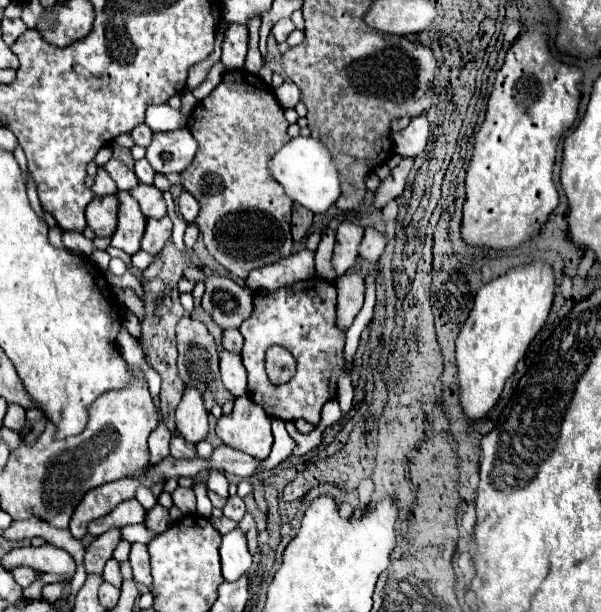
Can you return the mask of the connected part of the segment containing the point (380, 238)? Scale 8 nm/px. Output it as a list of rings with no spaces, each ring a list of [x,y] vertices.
[[[365,228],[365,236],[361,242],[361,258],[369,260],[369,262],[377,262],[381,258],[381,254],[387,248],[387,236],[375,228]]]

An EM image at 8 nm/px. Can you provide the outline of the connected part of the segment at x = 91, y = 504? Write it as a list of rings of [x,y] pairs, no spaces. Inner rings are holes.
[[[121,478],[117,482],[103,484],[99,488],[93,488],[85,494],[81,504],[77,506],[77,512],[73,514],[73,520],[69,524],[71,534],[81,539],[87,532],[87,524],[91,520],[97,520],[101,516],[107,516],[117,504],[131,500],[135,496],[135,490],[141,482],[133,478]]]

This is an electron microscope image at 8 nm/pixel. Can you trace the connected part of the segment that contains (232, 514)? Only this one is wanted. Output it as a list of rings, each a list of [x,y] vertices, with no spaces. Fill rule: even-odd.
[[[229,496],[227,504],[223,506],[223,514],[235,522],[239,522],[245,516],[245,502],[239,496]]]

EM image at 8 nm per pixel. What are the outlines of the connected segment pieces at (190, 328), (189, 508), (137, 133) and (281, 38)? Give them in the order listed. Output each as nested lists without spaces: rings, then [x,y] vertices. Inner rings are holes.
[[[183,316],[177,324],[179,376],[187,384],[197,384],[205,390],[219,374],[217,346],[203,322]]]
[[[178,486],[172,493],[173,504],[184,515],[196,513],[196,496],[192,487]]]
[[[139,124],[139,126],[135,126],[131,132],[129,132],[129,136],[133,138],[133,142],[137,144],[137,146],[149,146],[149,142],[151,142],[151,128],[149,126],[145,126],[145,124]]]
[[[285,18],[285,20],[281,20],[281,22],[277,22],[277,24],[273,26],[273,36],[277,38],[277,42],[285,42],[287,36],[289,36],[293,30],[295,30],[293,20],[291,20],[291,18]]]

